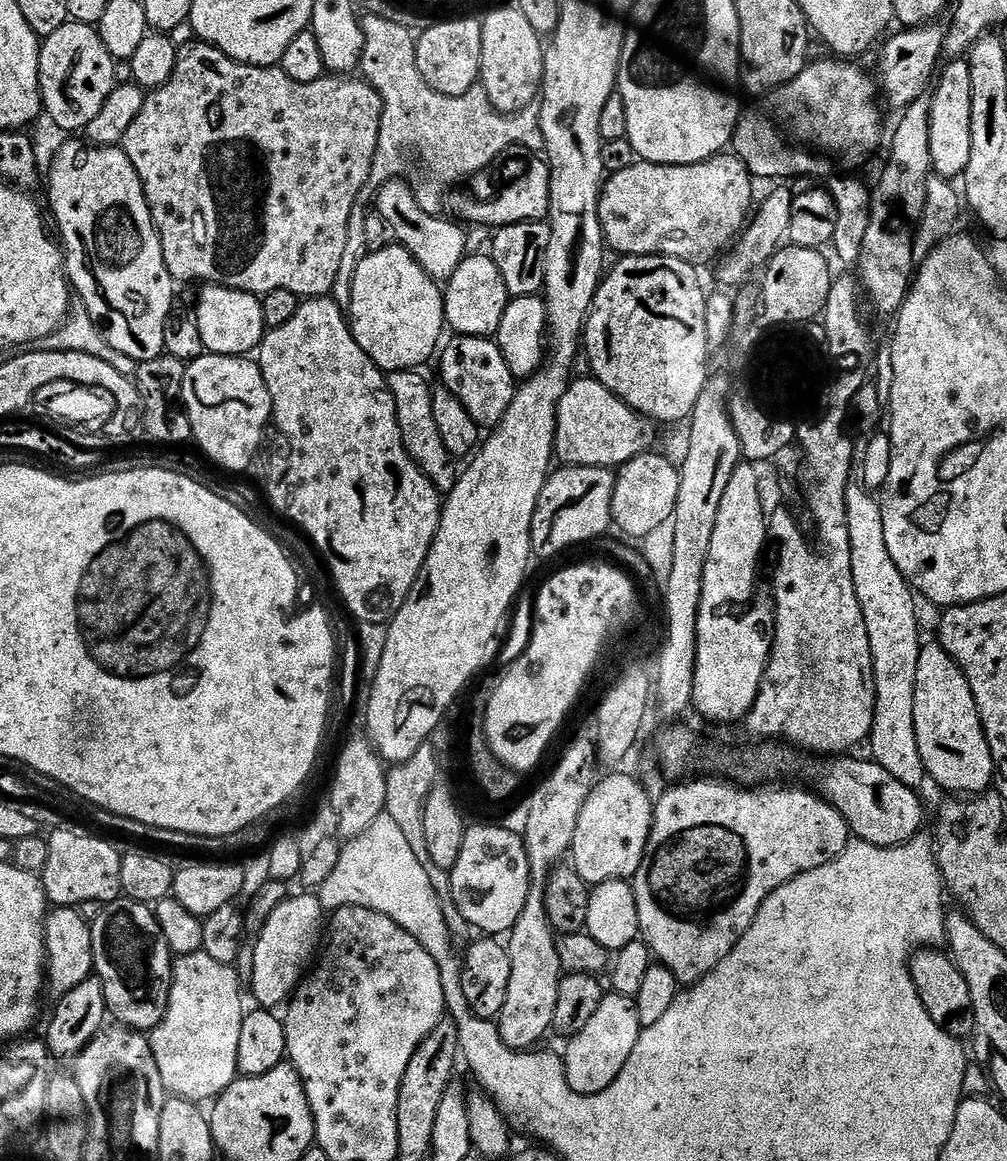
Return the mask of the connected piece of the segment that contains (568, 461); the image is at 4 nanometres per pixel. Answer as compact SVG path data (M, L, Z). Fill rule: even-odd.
M595 378L573 379L556 415L555 459L561 465L573 468L619 469L620 465L649 451L656 440L653 421L633 410L602 382ZM653 428L653 429L652 429Z

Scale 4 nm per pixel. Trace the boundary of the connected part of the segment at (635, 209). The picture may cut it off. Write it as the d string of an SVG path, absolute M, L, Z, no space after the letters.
M721 154L694 165L635 162L628 169L611 173L601 187L600 205L596 207L596 213L600 215L604 243L611 251L613 248L620 252L616 254L621 257L673 256L687 260L693 266L701 266L707 260L715 261L740 239L753 215L752 183L754 177L748 171L747 163L735 154Z

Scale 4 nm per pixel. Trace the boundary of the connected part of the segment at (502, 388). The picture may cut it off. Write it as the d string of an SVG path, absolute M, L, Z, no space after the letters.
M461 335L452 339L456 340L449 344L447 341L438 356L443 387L450 389L458 402L470 410L470 418L474 418L481 429L491 430L500 423L514 398L518 387L517 377L513 376L495 339Z

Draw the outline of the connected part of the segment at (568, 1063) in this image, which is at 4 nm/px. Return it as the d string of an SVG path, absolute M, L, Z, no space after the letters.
M605 994L598 1010L590 1017L590 1022L586 1022L586 1026L582 1026L582 1030L578 1030L578 1034L567 1041L568 1049L562 1052L566 1082L570 1082L570 1090L589 1096L609 1088L614 1078L622 1074L626 1058L634 1054L634 1046L638 1046L641 1031L635 999Z

